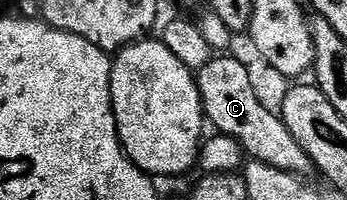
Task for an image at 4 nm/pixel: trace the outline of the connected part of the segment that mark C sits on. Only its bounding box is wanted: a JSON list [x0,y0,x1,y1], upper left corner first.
[196,54,314,178]

